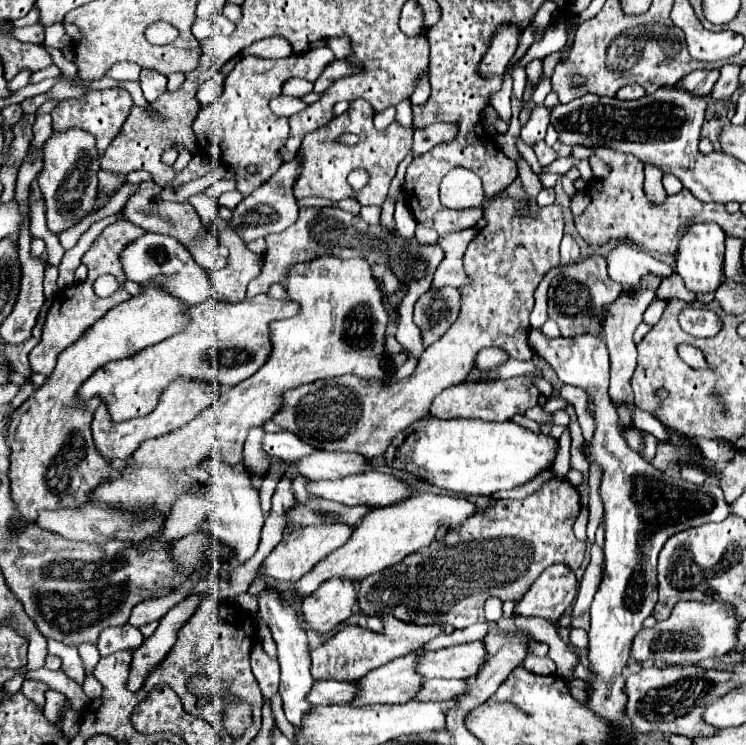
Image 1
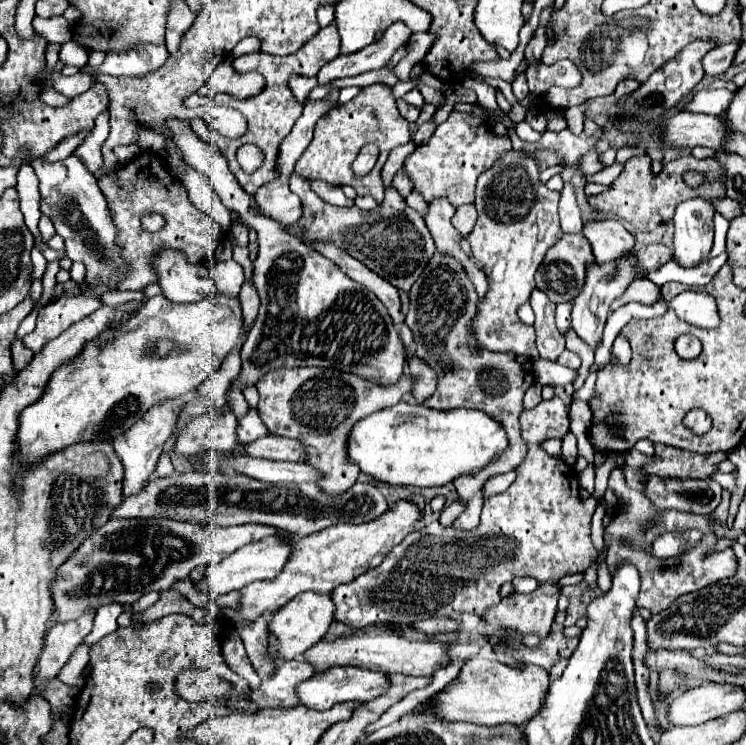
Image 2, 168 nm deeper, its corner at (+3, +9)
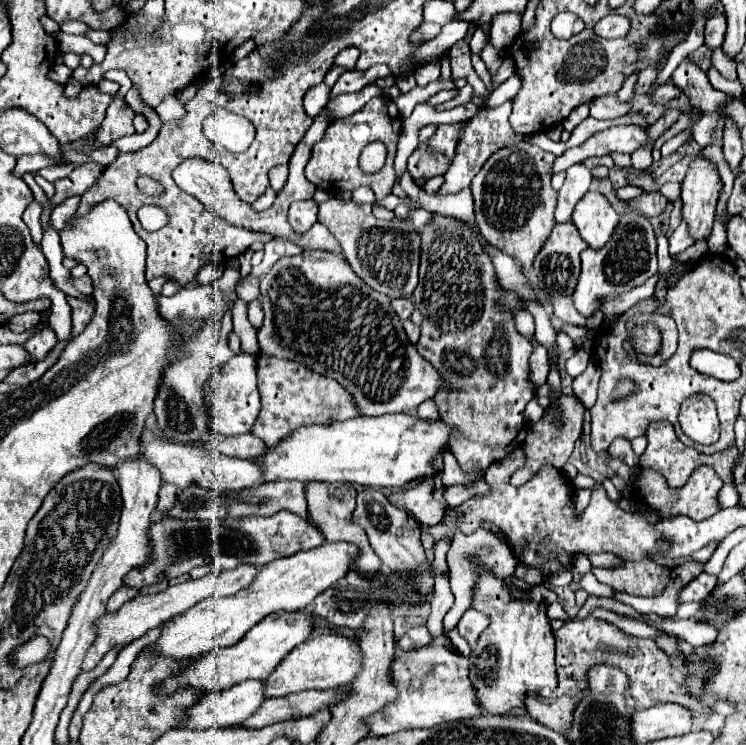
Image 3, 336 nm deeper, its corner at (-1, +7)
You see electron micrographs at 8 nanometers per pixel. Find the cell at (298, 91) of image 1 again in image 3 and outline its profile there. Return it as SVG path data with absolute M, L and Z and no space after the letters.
M317 84L317 86L313 86L313 88L307 90L305 100L303 100L303 106L305 106L305 112L311 118L315 118L317 112L321 112L321 108L327 104L329 92L331 92L331 88L325 86L325 84Z

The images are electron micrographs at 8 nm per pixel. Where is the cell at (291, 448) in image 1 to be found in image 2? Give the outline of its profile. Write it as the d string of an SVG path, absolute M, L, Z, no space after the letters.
M249 408L247 414L237 420L237 438L239 438L241 444L253 442L253 440L257 440L261 436L267 436L267 434L269 432L265 430L265 424L261 422L259 414L253 408Z

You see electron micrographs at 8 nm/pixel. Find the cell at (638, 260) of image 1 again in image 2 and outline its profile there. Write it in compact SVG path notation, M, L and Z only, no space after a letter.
M591 220L583 224L583 236L591 244L593 256L597 262L617 260L625 252L633 250L635 238L625 230L619 220Z

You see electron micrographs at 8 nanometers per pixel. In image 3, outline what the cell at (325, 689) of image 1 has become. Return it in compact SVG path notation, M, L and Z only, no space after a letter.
M247 680L223 692L209 692L197 706L189 708L189 720L185 722L185 726L225 728L241 724L259 710L263 700L267 698L265 690L265 680Z

